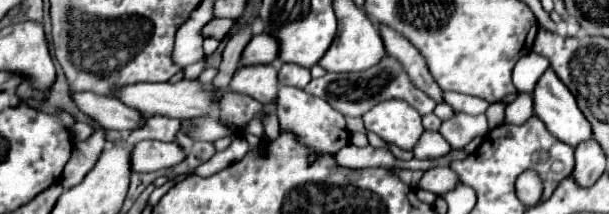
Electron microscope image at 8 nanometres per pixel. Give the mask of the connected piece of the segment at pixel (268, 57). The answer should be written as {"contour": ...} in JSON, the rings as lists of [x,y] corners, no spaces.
{"contour":[[[257,34],[251,38],[249,46],[245,48],[241,62],[243,64],[269,64],[275,62],[279,56],[279,40],[273,34]]]}

